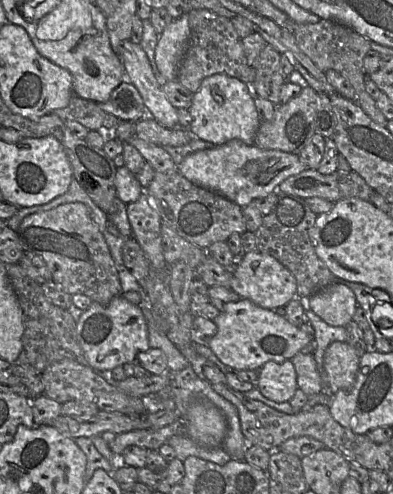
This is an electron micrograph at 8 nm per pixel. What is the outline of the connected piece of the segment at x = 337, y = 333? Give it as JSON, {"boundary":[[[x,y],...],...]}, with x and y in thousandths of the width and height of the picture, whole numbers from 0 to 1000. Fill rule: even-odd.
{"boundary":[[[786,603],[763,605],[779,630],[779,640],[802,670],[796,721],[807,737],[807,749],[809,753],[824,753],[824,717],[830,706],[852,690],[883,692],[885,674],[878,662],[842,660],[789,628],[784,619]]]}

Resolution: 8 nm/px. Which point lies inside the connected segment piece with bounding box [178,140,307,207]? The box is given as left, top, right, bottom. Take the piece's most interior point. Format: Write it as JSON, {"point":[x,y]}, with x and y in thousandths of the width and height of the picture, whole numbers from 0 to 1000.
{"point":[608,348]}

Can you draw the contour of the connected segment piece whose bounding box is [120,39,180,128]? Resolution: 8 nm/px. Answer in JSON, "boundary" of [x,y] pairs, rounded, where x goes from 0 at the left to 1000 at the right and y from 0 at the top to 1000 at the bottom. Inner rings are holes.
{"boundary":[[[318,81],[308,95],[308,126],[318,158],[336,168],[364,200],[374,231],[420,259],[455,255],[453,221],[427,202],[356,87]]]}

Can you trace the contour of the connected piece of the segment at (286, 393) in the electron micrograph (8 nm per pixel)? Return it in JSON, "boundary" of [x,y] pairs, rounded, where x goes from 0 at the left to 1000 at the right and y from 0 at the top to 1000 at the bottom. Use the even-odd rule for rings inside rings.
{"boundary":[[[740,729],[674,735],[659,749],[651,783],[692,812],[735,814],[758,789],[748,737]]]}

